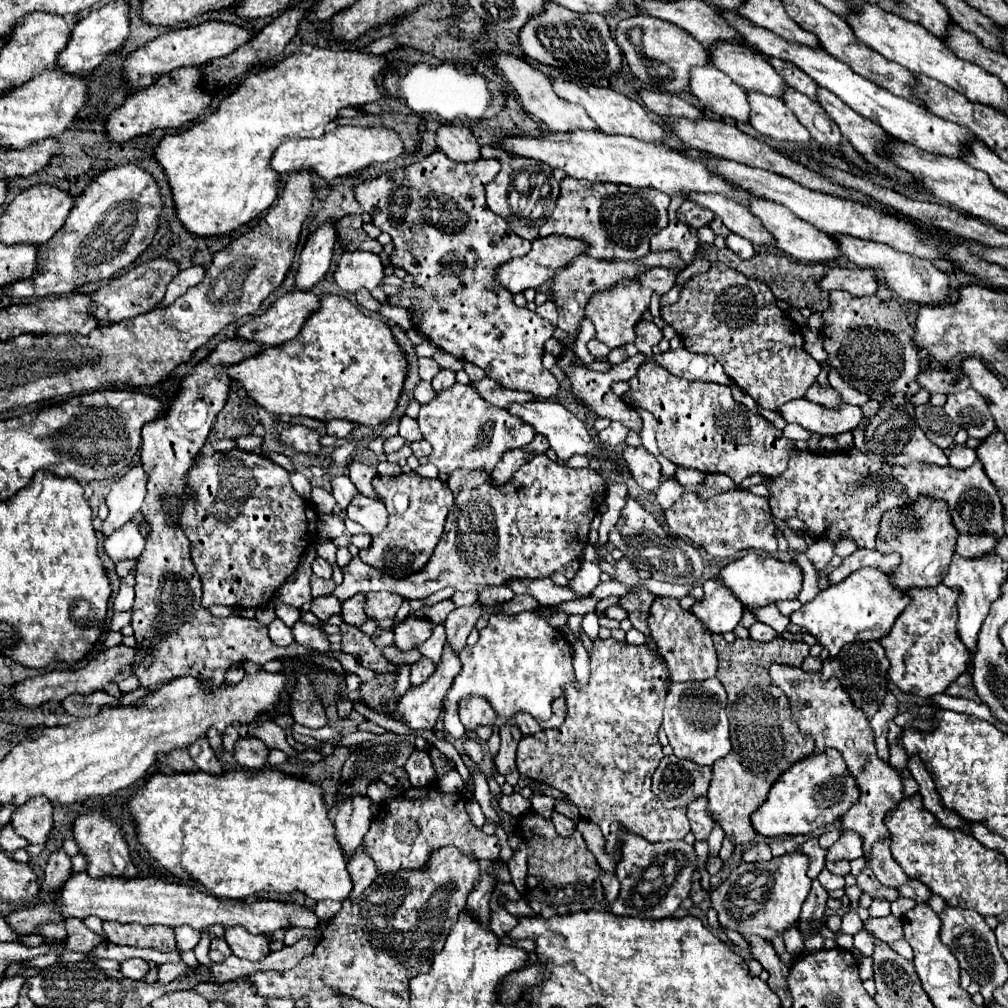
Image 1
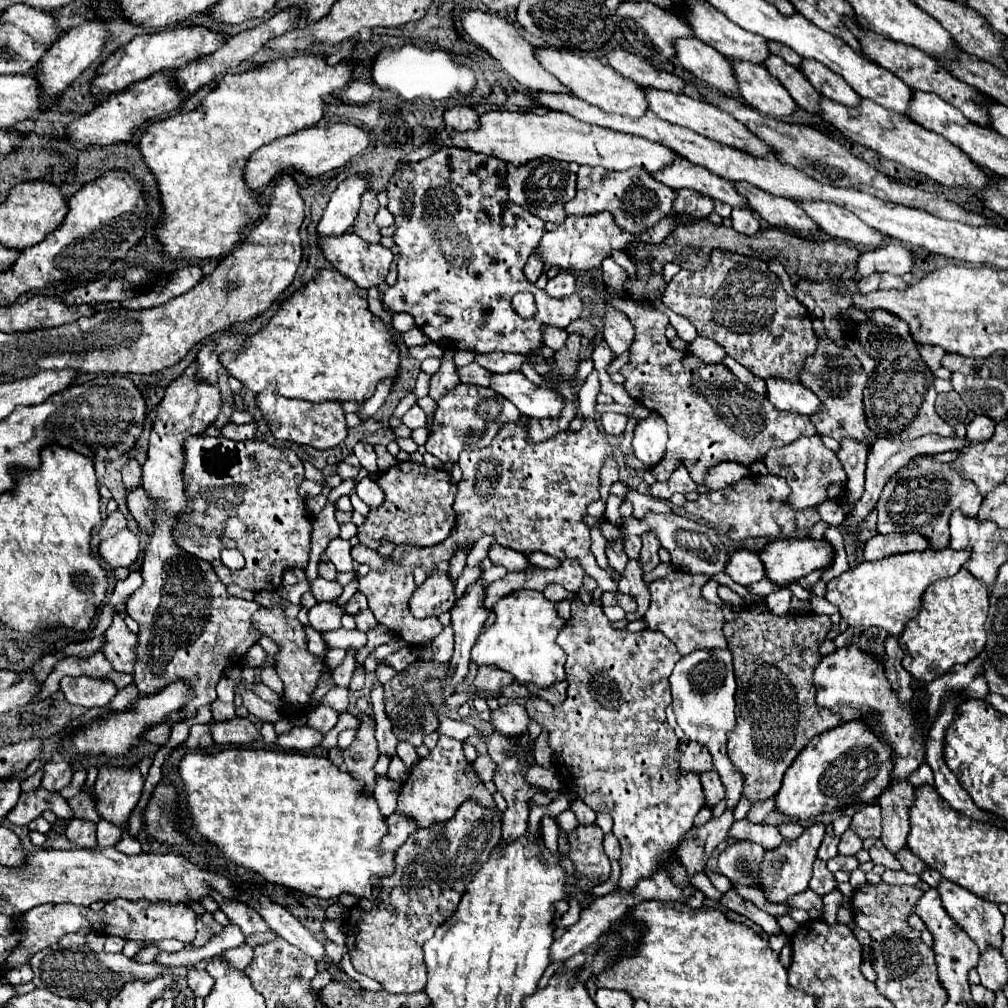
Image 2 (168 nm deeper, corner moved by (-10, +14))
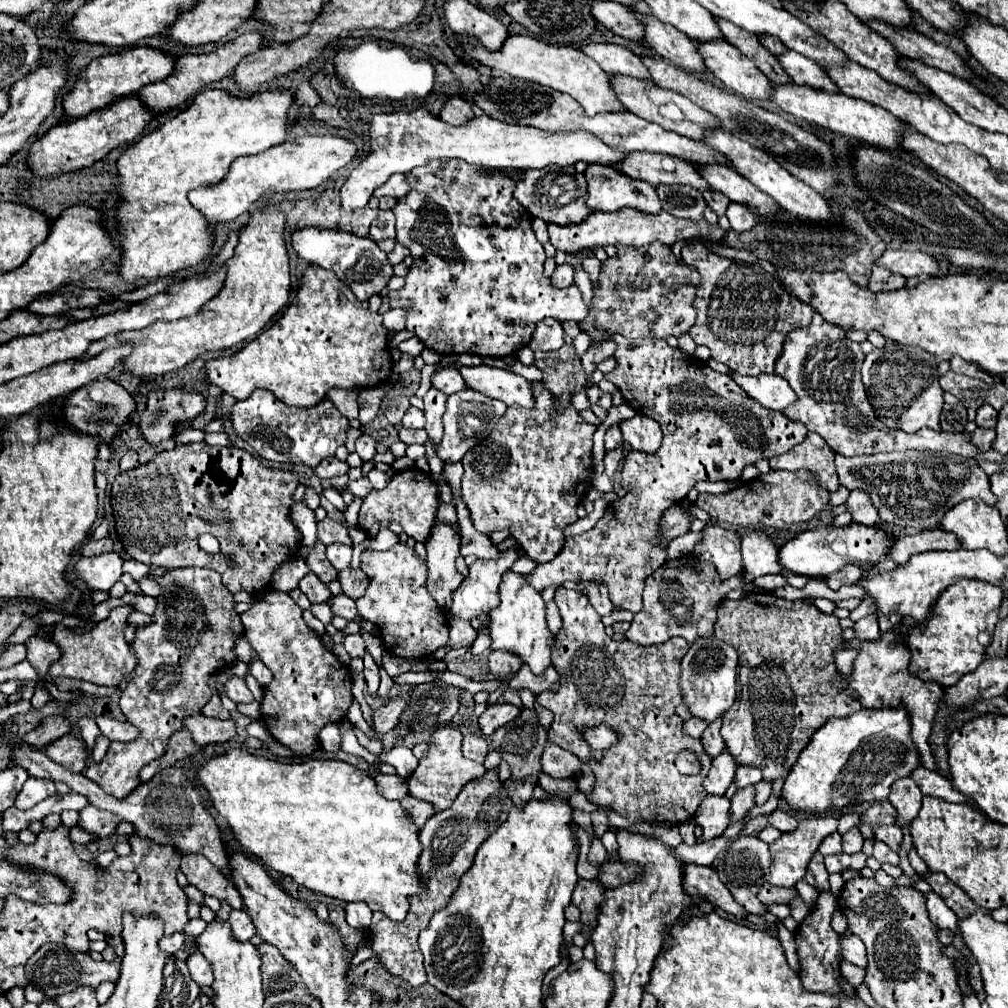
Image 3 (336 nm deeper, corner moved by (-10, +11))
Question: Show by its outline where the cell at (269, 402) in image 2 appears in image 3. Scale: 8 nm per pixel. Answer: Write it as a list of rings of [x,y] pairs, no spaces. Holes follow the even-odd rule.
[[[258,389],[248,399],[236,401],[230,411],[230,421],[236,435],[246,441],[260,457],[276,463],[294,463],[316,467],[326,457],[332,457],[346,441],[348,419],[326,397],[310,409],[288,407],[270,391]]]

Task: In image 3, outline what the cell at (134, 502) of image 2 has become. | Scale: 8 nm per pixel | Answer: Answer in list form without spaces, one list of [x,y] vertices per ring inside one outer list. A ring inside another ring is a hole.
[[[204,441],[178,445],[172,451],[158,453],[146,465],[120,473],[114,479],[110,489],[114,531],[124,551],[148,567],[208,567],[222,575],[222,583],[230,593],[256,593],[270,587],[274,571],[298,549],[300,531],[290,521],[292,493],[296,487],[298,475],[264,467],[260,459],[242,449],[210,447]],[[202,533],[210,533],[220,541],[220,553],[210,555],[198,547],[198,535]]]

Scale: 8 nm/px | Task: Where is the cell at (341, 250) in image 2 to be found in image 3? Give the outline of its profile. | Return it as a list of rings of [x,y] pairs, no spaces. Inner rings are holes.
[[[304,227],[292,231],[292,247],[298,257],[312,265],[320,265],[322,269],[330,269],[336,277],[348,285],[360,301],[370,299],[380,293],[382,287],[388,285],[394,275],[392,265],[386,253],[368,237],[354,237],[354,233],[342,229],[322,229],[322,227]]]

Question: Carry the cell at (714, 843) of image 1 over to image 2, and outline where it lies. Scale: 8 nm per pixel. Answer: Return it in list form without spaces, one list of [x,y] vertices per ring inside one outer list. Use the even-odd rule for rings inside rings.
[[[696,650],[688,656],[682,656],[670,674],[670,688],[678,726],[690,740],[702,742],[702,746],[710,750],[714,768],[718,770],[718,774],[722,776],[722,784],[726,786],[726,808],[734,810],[742,796],[742,780],[736,780],[736,772],[728,760],[726,748],[727,733],[736,726],[736,680],[730,650]]]

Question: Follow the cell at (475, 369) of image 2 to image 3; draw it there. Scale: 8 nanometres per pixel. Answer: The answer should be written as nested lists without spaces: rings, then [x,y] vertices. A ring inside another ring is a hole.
[[[450,367],[450,369],[440,369],[432,375],[432,387],[438,387],[438,391],[446,393],[446,395],[452,395],[452,393],[458,393],[462,389],[466,389],[458,369]]]

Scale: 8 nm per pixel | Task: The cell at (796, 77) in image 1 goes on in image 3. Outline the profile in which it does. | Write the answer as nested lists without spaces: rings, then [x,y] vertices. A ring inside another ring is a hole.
[[[758,37],[758,39],[760,39],[760,43],[762,43],[772,55],[780,55],[780,53],[786,51],[786,47],[778,41],[778,37]]]

